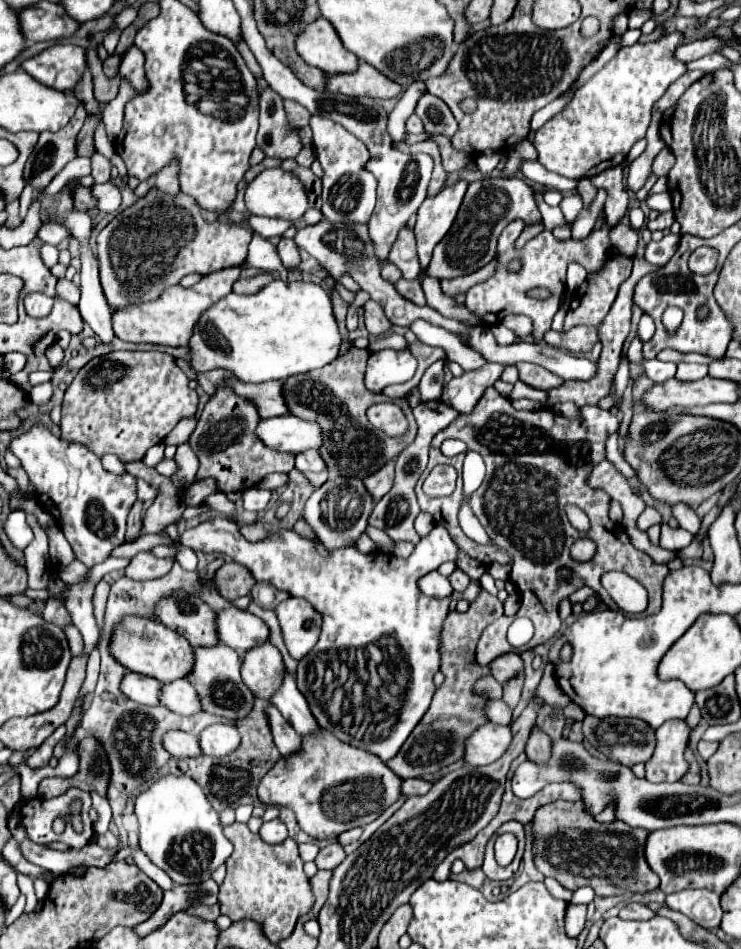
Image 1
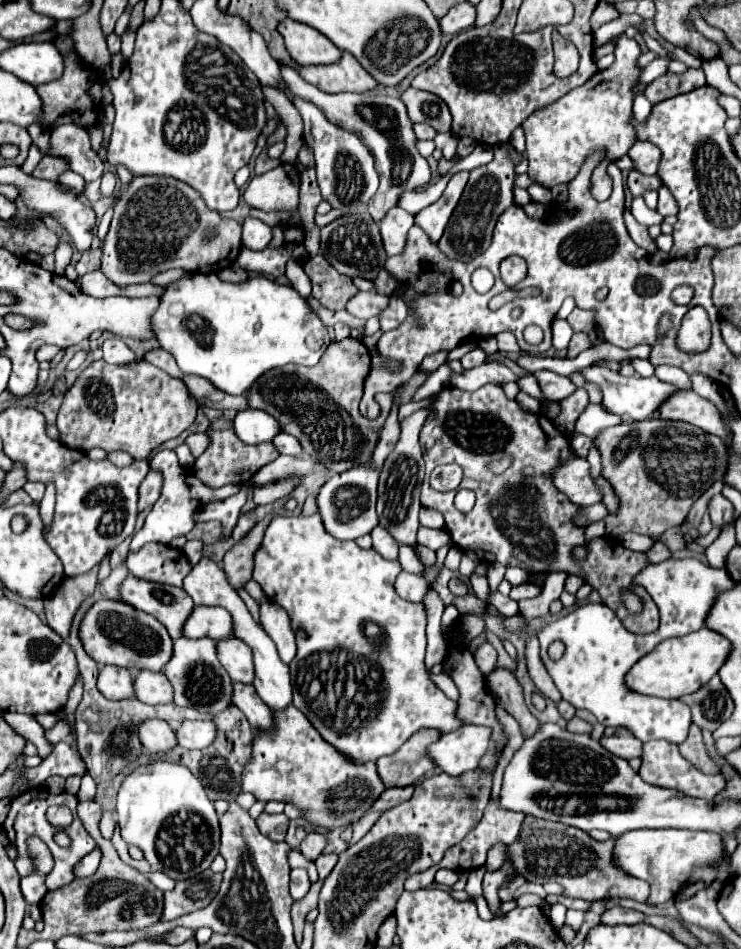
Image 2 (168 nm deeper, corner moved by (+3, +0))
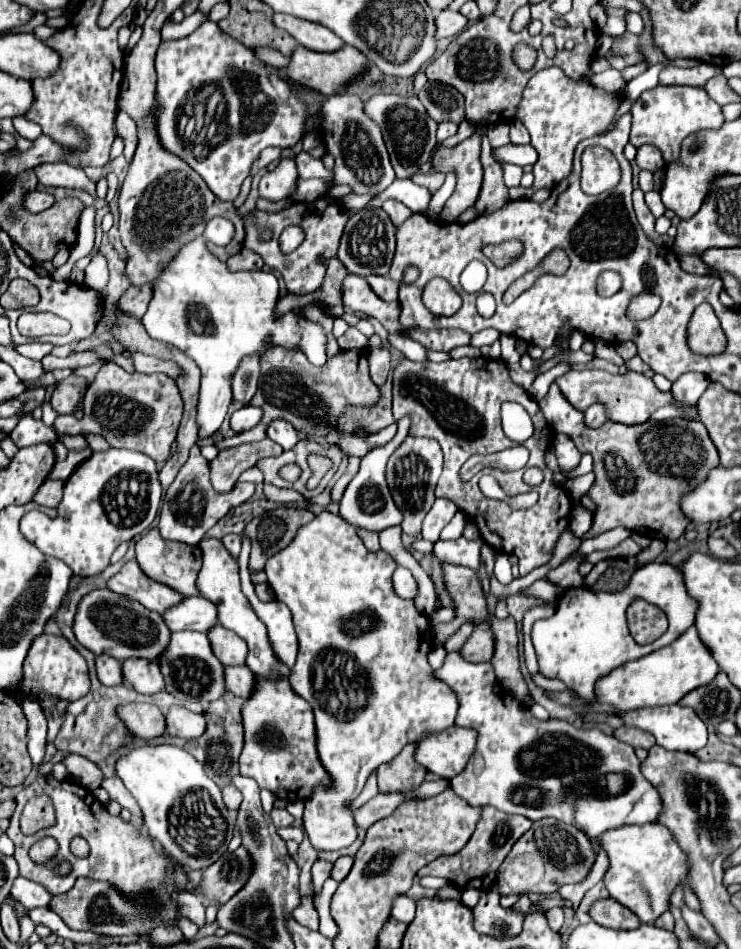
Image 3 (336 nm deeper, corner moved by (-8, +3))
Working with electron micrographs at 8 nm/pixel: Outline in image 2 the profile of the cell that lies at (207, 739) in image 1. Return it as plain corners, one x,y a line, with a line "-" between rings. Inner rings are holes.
185,720
177,730
177,744
189,750
207,748
215,740
215,724
211,720

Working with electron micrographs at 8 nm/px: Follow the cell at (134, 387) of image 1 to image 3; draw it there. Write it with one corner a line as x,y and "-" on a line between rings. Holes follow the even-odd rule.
106,361
86,389
84,417
76,419
74,415
58,415
54,427
58,433
102,435
112,447
140,451
152,457
156,463
162,463
172,455
182,411
184,401
172,377
164,373
126,373
120,365

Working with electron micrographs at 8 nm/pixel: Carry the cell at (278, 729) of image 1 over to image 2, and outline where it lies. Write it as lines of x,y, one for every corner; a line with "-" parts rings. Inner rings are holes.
233,684
233,704
247,716
253,728
269,728
269,724
273,724
271,708
257,696
251,684

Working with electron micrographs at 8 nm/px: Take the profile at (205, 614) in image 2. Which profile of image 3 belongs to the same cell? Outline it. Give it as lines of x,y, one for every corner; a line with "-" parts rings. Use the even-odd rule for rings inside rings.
194,595
194,597
184,597
184,601
172,609
168,609
168,613
164,613
166,625
172,631
200,631
200,633
208,633
214,625
218,625
216,619
216,607
212,605
212,601

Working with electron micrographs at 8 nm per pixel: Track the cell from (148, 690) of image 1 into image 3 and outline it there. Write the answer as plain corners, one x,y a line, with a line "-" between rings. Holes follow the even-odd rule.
98,655
96,657
96,671
100,683
112,687
112,685
124,685
124,673
122,673
122,661
108,657
108,655

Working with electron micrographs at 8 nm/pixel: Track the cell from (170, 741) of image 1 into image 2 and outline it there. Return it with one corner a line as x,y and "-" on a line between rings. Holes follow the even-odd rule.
143,720
137,728
139,740
141,744
149,750
149,752
167,752
171,748
177,746
177,738
173,736
173,728
165,722
165,720

